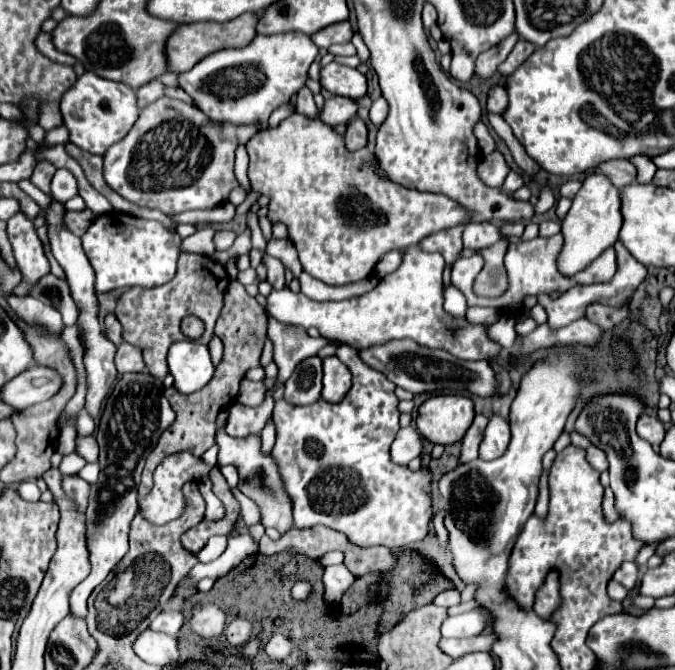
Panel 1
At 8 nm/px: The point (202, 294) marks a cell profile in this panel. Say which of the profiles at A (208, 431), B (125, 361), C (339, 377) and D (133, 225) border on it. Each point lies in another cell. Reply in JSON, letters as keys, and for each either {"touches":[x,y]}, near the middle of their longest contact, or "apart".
{"A":{"touches":[222,307]},"B":{"touches":[140,350]},"C":"apart","D":{"touches":[159,284]}}

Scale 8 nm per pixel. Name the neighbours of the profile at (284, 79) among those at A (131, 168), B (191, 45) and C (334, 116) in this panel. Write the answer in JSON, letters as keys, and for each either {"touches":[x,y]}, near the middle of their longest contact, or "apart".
{"A":{"touches":[222,123]},"B":{"touches":[219,50]},"C":"apart"}

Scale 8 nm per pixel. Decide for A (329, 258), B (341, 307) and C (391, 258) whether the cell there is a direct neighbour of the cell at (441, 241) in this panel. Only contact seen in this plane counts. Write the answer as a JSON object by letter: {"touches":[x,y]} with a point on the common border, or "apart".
{"A":{"touches":[440,230]},"B":{"touches":[433,252]},"C":"apart"}

